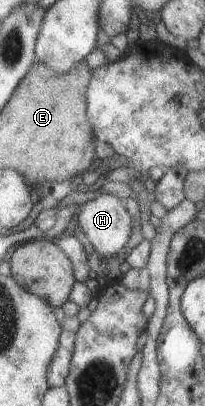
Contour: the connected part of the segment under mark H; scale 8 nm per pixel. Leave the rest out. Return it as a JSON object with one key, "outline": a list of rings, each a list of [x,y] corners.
{"outline":[[[96,191],[82,198],[77,221],[101,258],[123,249],[131,234],[131,214],[113,194]]]}

